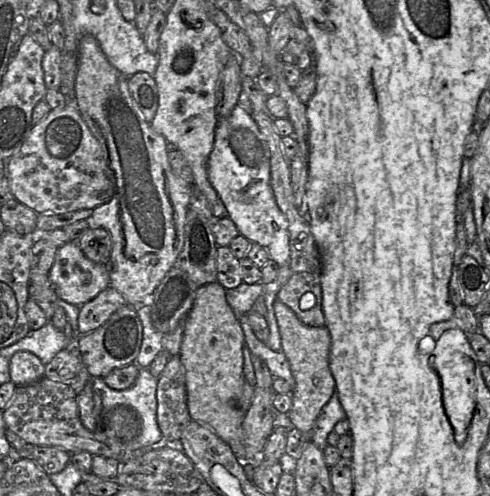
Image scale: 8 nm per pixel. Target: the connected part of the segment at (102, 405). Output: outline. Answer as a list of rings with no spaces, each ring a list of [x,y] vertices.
[[[141,368],[135,383],[125,390],[110,388],[103,378],[92,378],[91,382],[96,421],[94,435],[117,454],[120,464],[165,442],[157,423],[158,379],[151,375],[148,368]]]

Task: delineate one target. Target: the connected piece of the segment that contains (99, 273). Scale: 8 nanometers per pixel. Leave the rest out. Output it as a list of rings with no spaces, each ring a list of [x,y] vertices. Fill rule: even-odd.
[[[68,242],[58,248],[48,277],[60,300],[79,307],[110,286],[109,264],[96,263],[87,258],[78,242]]]

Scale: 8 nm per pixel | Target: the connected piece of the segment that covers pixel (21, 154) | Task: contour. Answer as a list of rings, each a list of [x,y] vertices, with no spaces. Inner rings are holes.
[[[72,100],[62,109],[51,109],[41,122],[31,128],[20,149],[7,160],[6,176],[14,198],[37,214],[95,209],[109,202],[116,190],[114,171],[110,163],[106,163],[100,143]]]

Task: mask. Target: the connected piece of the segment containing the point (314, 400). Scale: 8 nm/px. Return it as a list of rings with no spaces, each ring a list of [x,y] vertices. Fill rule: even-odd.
[[[279,299],[274,302],[274,311],[281,335],[282,352],[289,361],[295,379],[291,392],[292,408],[288,416],[292,424],[309,439],[317,417],[330,401],[336,384],[329,366],[331,336],[328,328],[305,325],[297,315]]]

